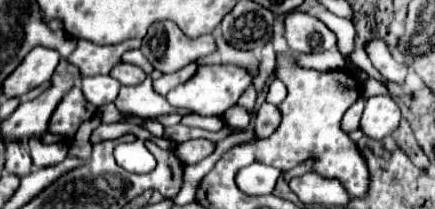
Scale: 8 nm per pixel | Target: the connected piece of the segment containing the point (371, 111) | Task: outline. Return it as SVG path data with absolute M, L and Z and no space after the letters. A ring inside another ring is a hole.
M371 96L365 102L365 112L361 118L361 130L369 138L385 138L393 134L399 126L401 110L391 96Z

